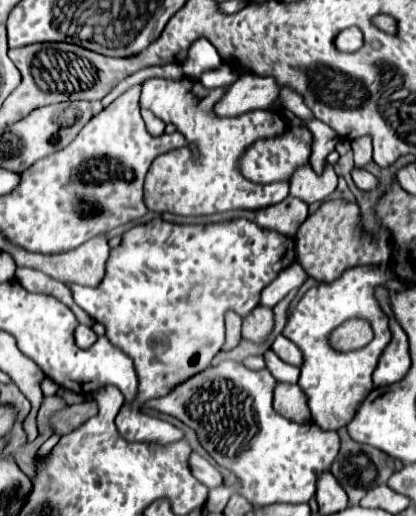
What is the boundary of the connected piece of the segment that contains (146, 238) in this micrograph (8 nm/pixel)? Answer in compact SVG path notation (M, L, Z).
M162 218L130 228L122 236L122 244L112 250L106 276L96 288L66 284L74 294L76 304L86 310L96 322L106 326L106 336L114 346L124 350L136 366L138 374L138 400L128 406L124 404L116 416L116 426L126 440L174 444L184 438L172 424L142 416L138 404L168 394L176 384L184 382L192 374L210 366L212 358L222 350L226 340L224 316L228 310L236 310L240 316L248 316L260 302L260 292L268 286L276 274L294 260L294 244L282 234L254 226L244 218L206 226L182 226L170 224Z

